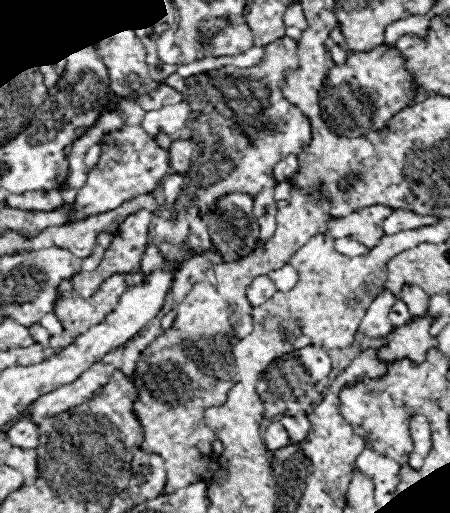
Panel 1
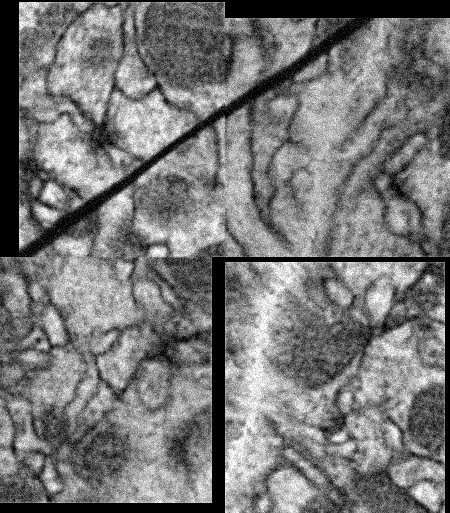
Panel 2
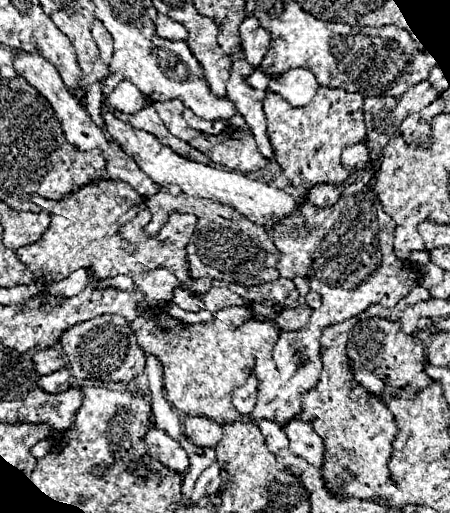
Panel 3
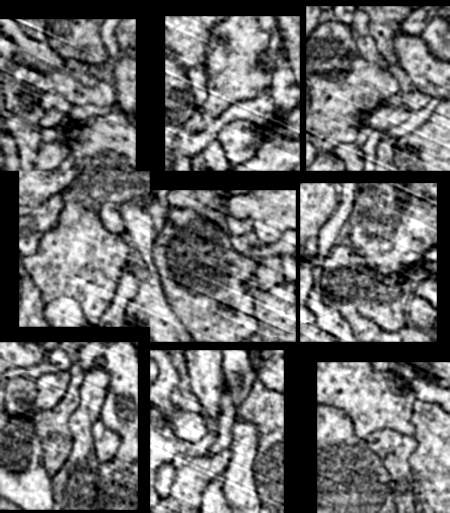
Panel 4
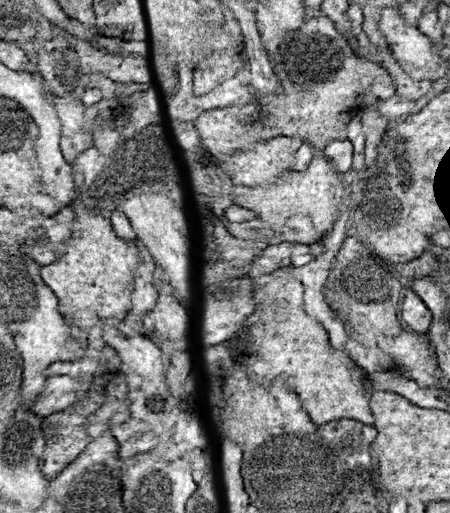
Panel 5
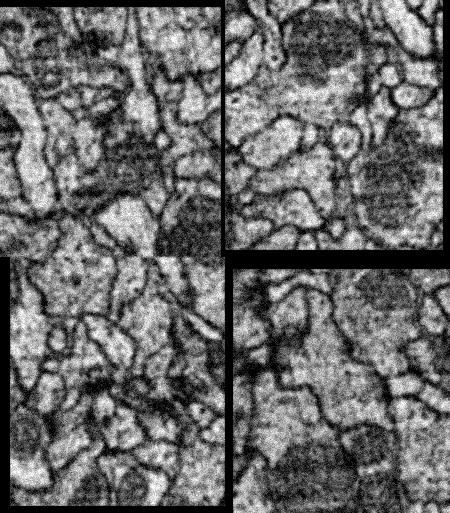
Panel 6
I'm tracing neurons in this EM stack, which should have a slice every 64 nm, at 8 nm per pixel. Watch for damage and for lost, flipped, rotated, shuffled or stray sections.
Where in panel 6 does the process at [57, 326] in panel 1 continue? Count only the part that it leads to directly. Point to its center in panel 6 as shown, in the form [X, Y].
[202, 415]

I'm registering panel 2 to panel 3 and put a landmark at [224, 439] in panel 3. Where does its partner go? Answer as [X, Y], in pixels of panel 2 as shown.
[63, 349]

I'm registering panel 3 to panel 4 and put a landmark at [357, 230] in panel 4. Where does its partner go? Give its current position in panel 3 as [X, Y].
[136, 394]

